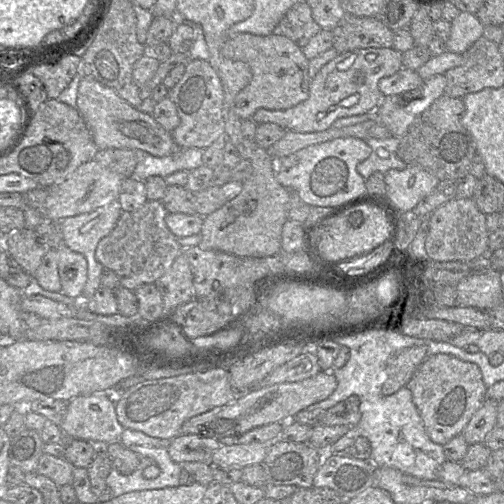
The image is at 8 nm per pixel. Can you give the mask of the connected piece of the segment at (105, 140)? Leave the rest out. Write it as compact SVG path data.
M82 77L77 93L77 109L84 119L98 150L109 148L142 150L157 157L171 155L175 150L172 134L152 114L140 111L112 88L92 77Z

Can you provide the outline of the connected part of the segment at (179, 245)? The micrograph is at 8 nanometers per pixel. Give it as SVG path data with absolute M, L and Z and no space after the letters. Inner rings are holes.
M149 199L132 211L123 211L112 232L102 238L96 248L96 257L104 268L114 270L120 278L120 286L130 290L161 279L175 259L183 252L183 236L173 230L170 223L169 206L163 199Z

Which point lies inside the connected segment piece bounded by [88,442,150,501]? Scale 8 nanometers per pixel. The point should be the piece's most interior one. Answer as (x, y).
(116, 456)

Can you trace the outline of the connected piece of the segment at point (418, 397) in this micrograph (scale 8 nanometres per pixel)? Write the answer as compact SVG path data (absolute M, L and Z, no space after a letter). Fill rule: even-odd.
M447 354L427 357L408 383L413 401L421 415L427 433L433 442L444 446L461 434L473 415L488 399L480 368Z

